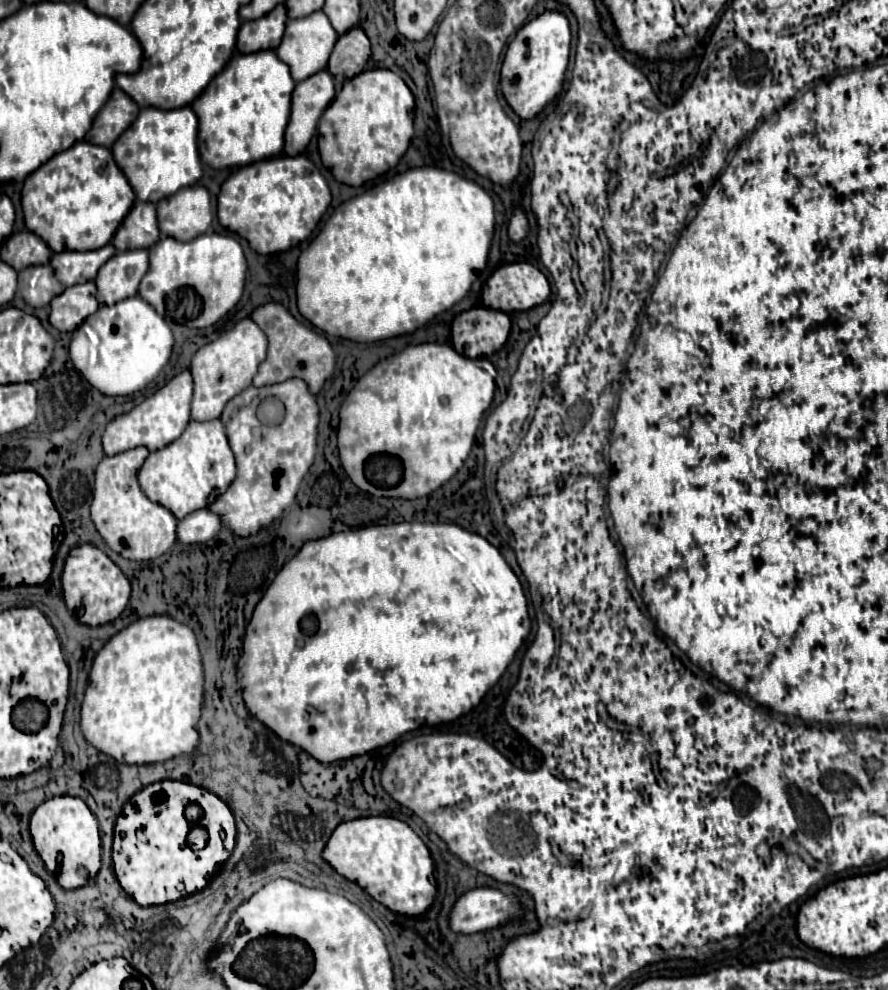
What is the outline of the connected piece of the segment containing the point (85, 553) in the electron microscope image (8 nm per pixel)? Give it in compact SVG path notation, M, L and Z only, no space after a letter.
M77 545L71 549L63 569L63 599L69 611L85 625L97 627L115 621L127 607L131 583L123 571L95 545Z

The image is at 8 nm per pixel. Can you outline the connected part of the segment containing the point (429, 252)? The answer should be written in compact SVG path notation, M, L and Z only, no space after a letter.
M415 167L415 169L409 169L401 175L395 175L391 181L379 183L375 189L371 189L363 195L357 195L357 197L345 201L343 205L339 205L335 209L335 213L329 217L329 221L323 225L319 235L301 253L299 263L297 263L297 307L299 307L299 313L309 323L319 327L321 331L325 331L329 335L343 337L343 339L359 341L359 343L373 343L373 341L413 333L415 329L423 327L427 321L431 321L435 315L451 309L457 301L461 301L467 295L467 291L471 289L471 283L477 279L479 271L483 271L487 265L489 245L491 245L491 237L493 237L493 225L495 225L493 201L485 193L485 189L479 187L477 183L463 179L455 173L437 169L437 167Z

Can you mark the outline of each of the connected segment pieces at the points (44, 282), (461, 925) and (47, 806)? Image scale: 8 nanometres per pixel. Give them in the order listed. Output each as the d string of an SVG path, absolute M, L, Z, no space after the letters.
M51 265L27 267L19 271L19 293L31 307L45 307L57 295L61 295L65 287L55 279L55 271Z
M477 887L477 889L471 889L471 891L463 893L461 897L457 897L457 901L453 903L453 907L449 911L449 927L451 927L451 931L457 931L457 933L477 933L477 931L495 929L513 917L523 917L523 907L515 901L515 897L503 895L497 889Z
M61 795L41 803L31 817L31 837L47 869L63 889L87 885L101 867L101 833L95 815L79 797Z

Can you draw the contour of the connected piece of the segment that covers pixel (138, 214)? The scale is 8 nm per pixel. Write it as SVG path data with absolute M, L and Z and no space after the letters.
M135 203L121 223L121 231L115 233L113 245L119 251L127 249L149 249L159 239L157 215L153 203Z

